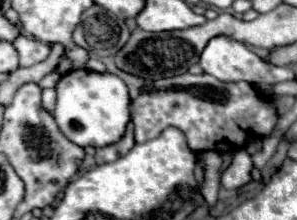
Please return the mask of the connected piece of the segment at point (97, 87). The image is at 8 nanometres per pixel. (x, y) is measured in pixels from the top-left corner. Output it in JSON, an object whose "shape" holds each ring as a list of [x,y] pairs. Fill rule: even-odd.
{"shape":[[[73,69],[61,77],[57,83],[57,107],[53,117],[61,133],[79,147],[105,147],[119,137],[131,119],[131,99],[123,79],[111,73],[95,73],[87,69]]]}

